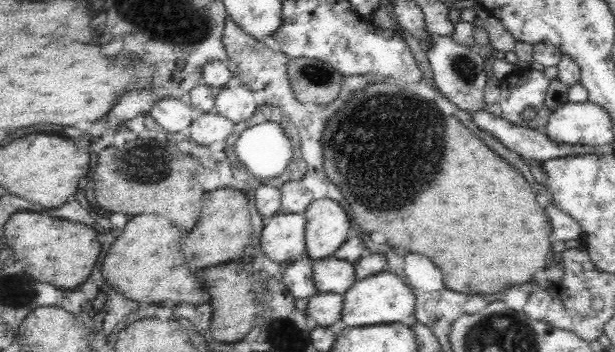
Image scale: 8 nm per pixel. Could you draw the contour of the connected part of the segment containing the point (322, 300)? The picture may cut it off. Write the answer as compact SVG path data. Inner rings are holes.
M315 293L307 300L306 316L313 318L317 326L340 324L340 311L343 296L335 293Z

